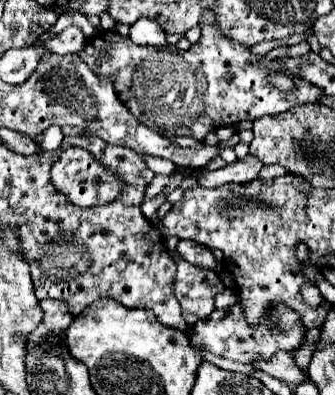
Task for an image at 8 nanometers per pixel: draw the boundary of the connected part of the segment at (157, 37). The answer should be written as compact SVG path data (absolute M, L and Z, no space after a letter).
M147 17L139 19L137 23L131 25L129 29L129 39L135 45L155 45L155 47L163 47L167 45L165 41L165 33L163 29L159 29L159 25Z

